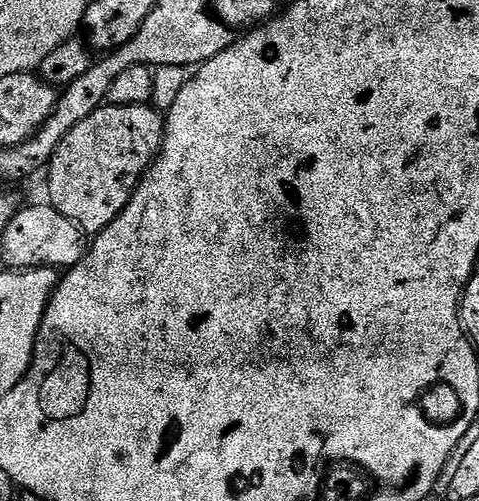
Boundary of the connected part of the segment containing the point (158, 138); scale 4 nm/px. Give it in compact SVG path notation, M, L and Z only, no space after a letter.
M149 104L102 106L59 142L47 169L48 203L86 237L96 236L119 218L137 184L157 159L164 137L165 116Z

